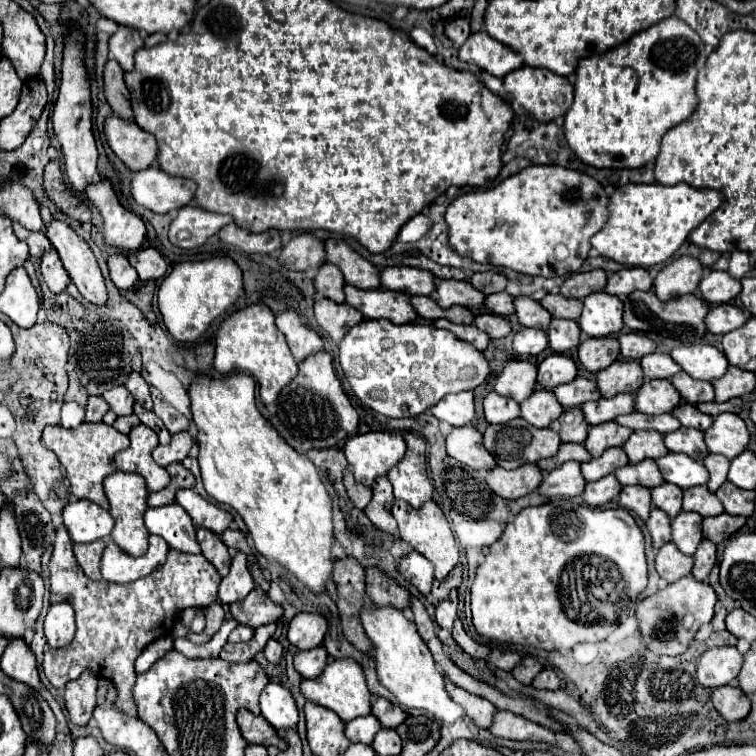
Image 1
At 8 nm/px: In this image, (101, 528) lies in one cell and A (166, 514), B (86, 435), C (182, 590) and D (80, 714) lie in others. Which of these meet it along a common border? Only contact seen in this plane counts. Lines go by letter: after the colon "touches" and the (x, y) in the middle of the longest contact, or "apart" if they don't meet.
A: apart
B: touches (92, 502)
C: touches (68, 533)
D: apart

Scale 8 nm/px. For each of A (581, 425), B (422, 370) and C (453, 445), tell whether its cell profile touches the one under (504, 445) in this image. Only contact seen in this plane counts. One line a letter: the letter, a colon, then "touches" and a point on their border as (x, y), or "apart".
A: touches (557, 433)
B: apart
C: touches (488, 450)

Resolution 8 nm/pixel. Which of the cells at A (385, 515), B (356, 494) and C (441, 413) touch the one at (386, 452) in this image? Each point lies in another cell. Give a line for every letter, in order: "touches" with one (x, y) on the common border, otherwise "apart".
A: touches (377, 478)
B: touches (355, 480)
C: apart

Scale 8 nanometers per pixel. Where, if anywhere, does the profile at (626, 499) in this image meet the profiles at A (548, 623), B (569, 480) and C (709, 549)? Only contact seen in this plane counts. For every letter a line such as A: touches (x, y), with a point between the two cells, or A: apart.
A: touches (627, 509)
B: apart
C: apart

